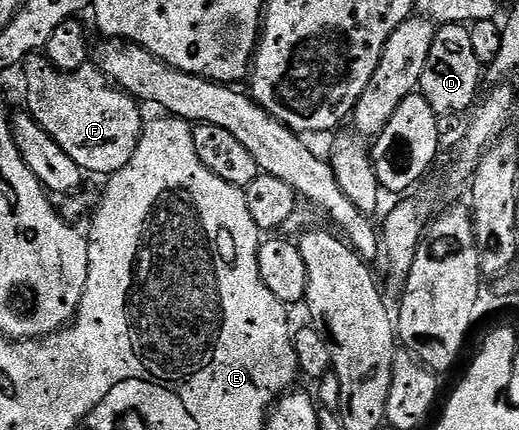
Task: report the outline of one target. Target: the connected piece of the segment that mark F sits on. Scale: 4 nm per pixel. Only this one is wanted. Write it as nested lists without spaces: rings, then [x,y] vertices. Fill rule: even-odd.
[[[38,53],[25,59],[24,69],[28,114],[61,146],[71,161],[80,165],[82,172],[94,171],[108,177],[129,164],[143,130],[138,100],[114,85],[97,65],[60,71],[49,64],[44,54]]]

